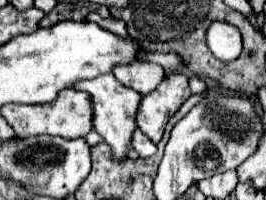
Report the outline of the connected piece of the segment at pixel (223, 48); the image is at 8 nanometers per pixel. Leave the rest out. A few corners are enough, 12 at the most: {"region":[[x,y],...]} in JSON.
{"region":[[213,22],[207,46],[217,60],[241,54],[241,34],[227,22]]}

